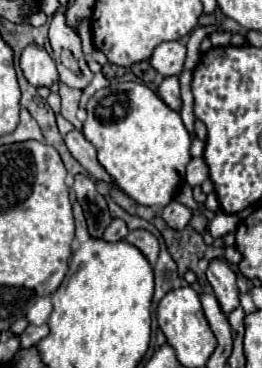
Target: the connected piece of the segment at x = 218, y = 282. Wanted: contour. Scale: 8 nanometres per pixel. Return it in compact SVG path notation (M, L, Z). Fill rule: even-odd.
M221 259L211 261L207 269L207 279L215 291L215 297L221 305L221 311L229 315L239 307L239 289L235 283L235 273L229 269L229 265Z

